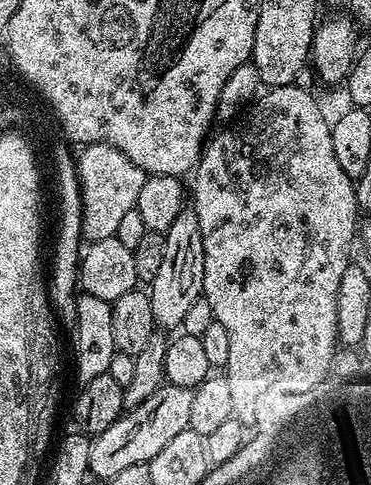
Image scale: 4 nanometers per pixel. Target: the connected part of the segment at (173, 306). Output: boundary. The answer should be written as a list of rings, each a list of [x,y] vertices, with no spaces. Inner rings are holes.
[[[186,208],[175,216],[175,224],[165,233],[163,264],[148,283],[147,293],[151,300],[154,323],[166,331],[176,331],[181,321],[193,310],[196,302],[203,298],[203,236],[199,228],[199,216],[192,208]]]

